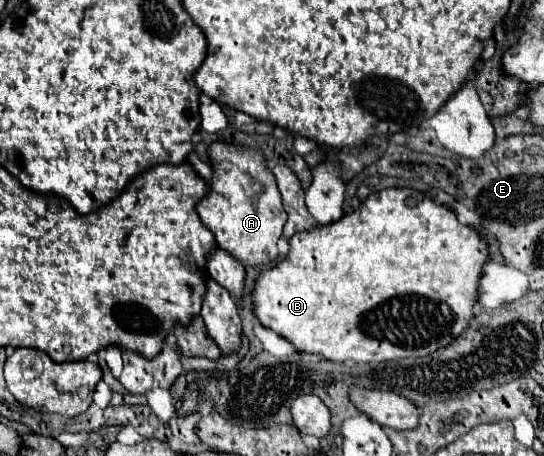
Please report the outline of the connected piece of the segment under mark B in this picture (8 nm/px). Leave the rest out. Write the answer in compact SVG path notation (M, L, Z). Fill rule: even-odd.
M384 189L378 193L370 193L368 199L362 201L362 205L356 211L344 215L334 223L318 225L310 231L294 233L292 239L288 239L288 245L290 251L286 253L286 257L274 267L260 271L260 275L256 277L252 287L252 311L264 327L272 329L276 335L290 341L298 351L316 353L328 361L338 361L338 363L342 361L370 363L370 361L390 361L390 359L404 359L404 357L424 357L434 353L438 347L446 347L454 337L466 331L468 321L474 317L476 287L478 287L480 271L488 261L488 247L480 239L476 229L472 229L470 225L462 225L450 209L446 209L444 205L436 203L434 199L414 189Z

